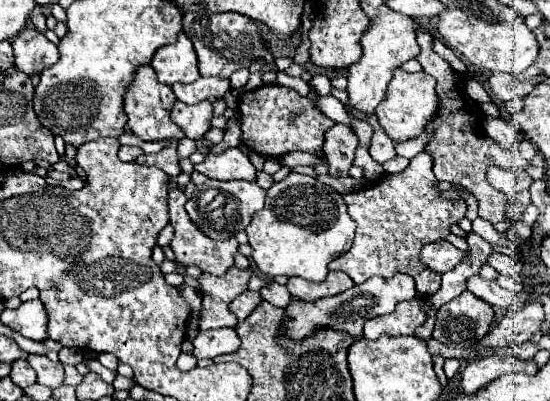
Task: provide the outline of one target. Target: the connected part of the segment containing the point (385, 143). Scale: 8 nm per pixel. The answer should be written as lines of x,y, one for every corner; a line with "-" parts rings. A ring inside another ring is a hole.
372,113
368,117
364,117
366,123
370,123
374,127
374,135
372,135
372,145
370,145
370,155
376,163
386,163
390,159
396,157
396,151
394,151
394,145
392,145
392,139
386,135
386,131
382,129
382,125
378,123
378,117

